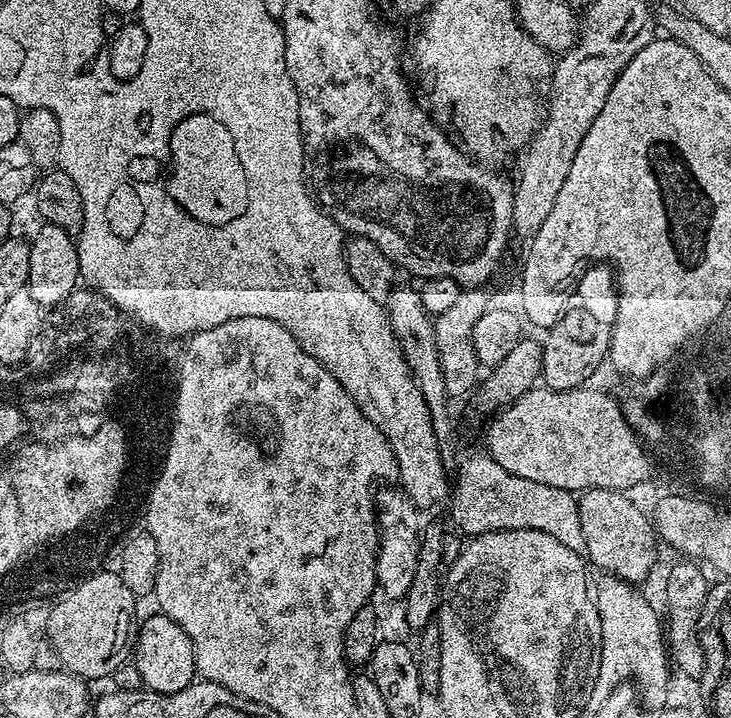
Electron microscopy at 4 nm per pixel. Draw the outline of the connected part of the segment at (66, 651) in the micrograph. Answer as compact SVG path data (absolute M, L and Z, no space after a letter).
M96 572L93 576L90 574L85 575L83 579L80 581L81 584L77 586L77 588L72 588L68 593L65 594L64 597L61 598L60 601L57 602L56 605L53 606L52 609L48 612L48 634L46 634L46 640L52 644L54 650L58 652L59 657L61 658L61 662L63 667L67 669L67 671L71 672L73 676L79 676L81 680L85 682L93 682L92 680L100 680L103 678L111 677L112 672L115 671L118 665L118 660L115 660L115 656L119 654L120 651L123 650L124 647L129 647L130 637L134 632L134 624L132 628L132 615L136 612L136 604L138 604L137 597L133 596L130 590L126 590L126 582L122 582L122 578L115 572Z

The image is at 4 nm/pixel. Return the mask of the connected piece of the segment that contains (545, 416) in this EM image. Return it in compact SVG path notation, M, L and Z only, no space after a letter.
M532 387L487 421L486 455L498 462L502 470L518 474L518 478L573 494L596 487L620 492L631 490L639 480L647 478L653 457L628 424L621 402L610 393L592 387L571 388L568 392Z

